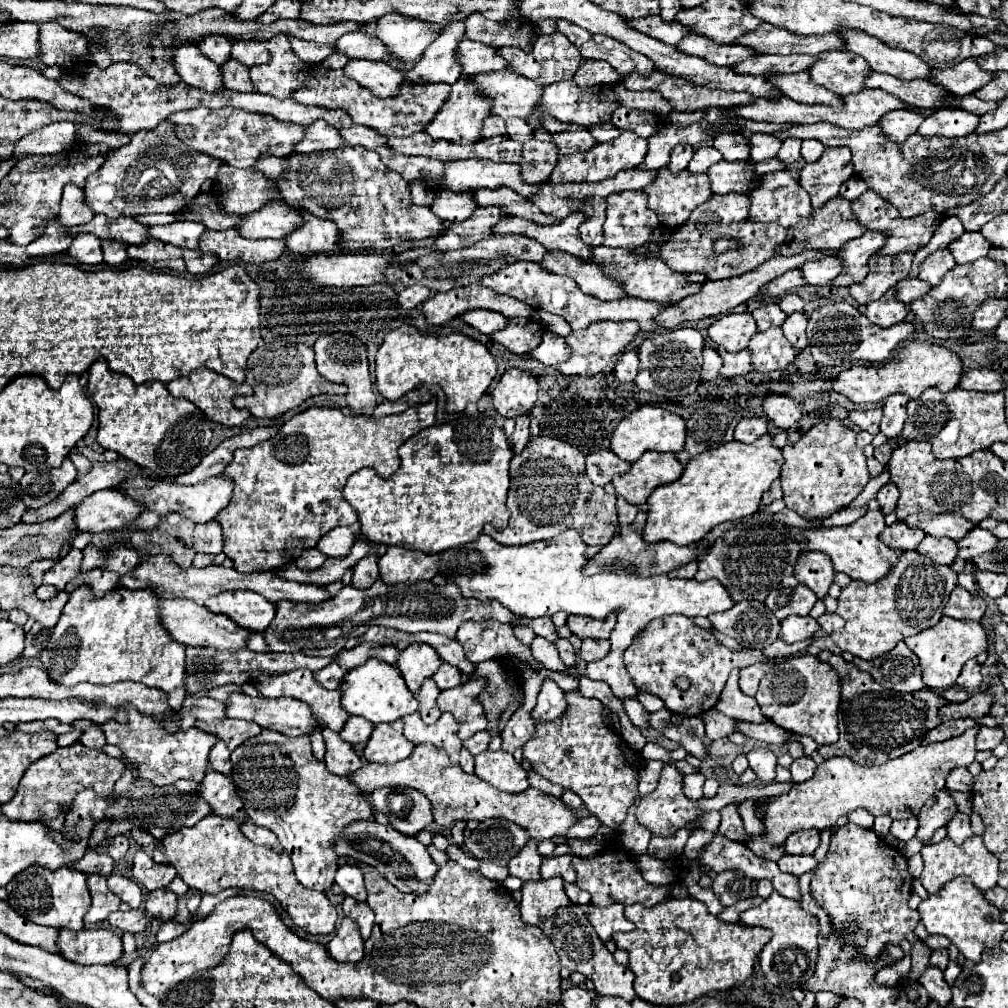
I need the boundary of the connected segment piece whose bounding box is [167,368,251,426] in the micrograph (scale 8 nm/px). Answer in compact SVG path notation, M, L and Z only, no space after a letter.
M205 368L205 370L197 370L193 372L191 376L183 376L183 378L175 378L167 384L167 390L175 396L175 398L187 398L191 400L197 408L203 410L203 414L213 420L213 422L219 422L223 426L239 426L247 416L249 416L249 410L237 410L233 406L233 398L239 396L239 394L249 394L251 388L247 384L237 384L225 376L215 376L213 370Z

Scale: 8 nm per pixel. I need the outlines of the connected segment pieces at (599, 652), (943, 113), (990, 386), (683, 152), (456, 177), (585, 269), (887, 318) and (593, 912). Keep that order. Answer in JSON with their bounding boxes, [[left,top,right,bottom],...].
[[579,638,609,662],[917,108,977,138],[959,368,1003,392],[667,144,693,174],[441,160,543,198],[541,250,627,300],[865,288,907,328],[583,904,633,942]]

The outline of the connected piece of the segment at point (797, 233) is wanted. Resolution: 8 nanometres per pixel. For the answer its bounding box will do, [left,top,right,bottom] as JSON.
[775,196,865,256]

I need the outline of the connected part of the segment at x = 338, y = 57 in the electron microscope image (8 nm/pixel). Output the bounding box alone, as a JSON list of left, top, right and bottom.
[319,54,349,70]

